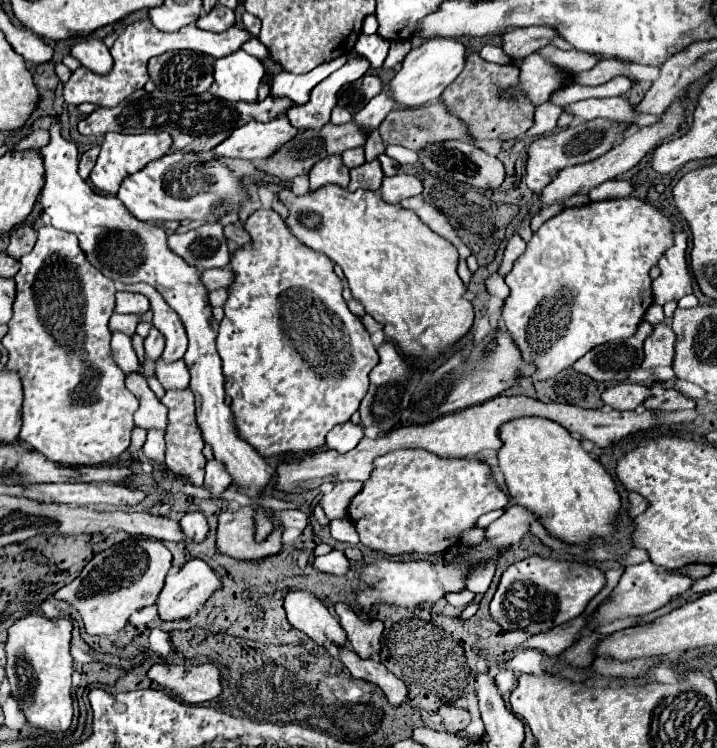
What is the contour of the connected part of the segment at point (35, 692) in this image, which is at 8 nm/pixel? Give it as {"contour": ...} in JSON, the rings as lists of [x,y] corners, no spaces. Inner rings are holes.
{"contour":[[[26,614],[24,618],[16,620],[8,628],[6,640],[6,676],[12,686],[12,696],[18,700],[26,720],[32,726],[44,728],[48,732],[64,732],[72,722],[72,656],[70,656],[70,634],[72,634],[72,620],[70,618],[46,618],[42,614]]]}

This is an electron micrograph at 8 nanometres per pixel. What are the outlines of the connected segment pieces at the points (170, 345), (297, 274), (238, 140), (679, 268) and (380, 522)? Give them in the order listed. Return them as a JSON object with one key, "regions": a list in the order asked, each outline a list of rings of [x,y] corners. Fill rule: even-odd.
{"regions":[[[[130,284],[130,286],[124,286],[124,290],[128,290],[128,292],[142,292],[144,296],[150,298],[153,326],[158,328],[165,337],[165,348],[161,358],[166,360],[166,362],[180,360],[184,356],[186,348],[188,348],[188,338],[186,338],[182,320],[178,320],[180,316],[164,302],[160,292],[156,292],[148,284]]],[[[264,208],[256,210],[254,214],[248,216],[248,220],[244,222],[244,228],[252,240],[250,240],[250,244],[244,244],[238,250],[234,250],[230,256],[230,268],[232,268],[234,280],[228,286],[228,300],[224,304],[224,320],[220,322],[220,332],[218,332],[218,340],[216,340],[218,354],[222,358],[224,378],[226,378],[226,394],[232,398],[232,412],[236,418],[236,428],[238,428],[238,434],[248,444],[252,444],[262,456],[290,456],[290,454],[314,452],[326,444],[326,434],[336,424],[348,422],[350,416],[358,410],[358,406],[368,390],[368,374],[378,364],[378,352],[370,340],[370,334],[362,326],[360,318],[348,310],[348,306],[342,298],[342,280],[336,276],[334,262],[326,254],[310,250],[296,236],[292,236],[292,232],[288,230],[282,216],[274,210],[264,210]]],[[[278,116],[266,124],[248,122],[232,132],[222,144],[214,148],[216,156],[224,158],[242,158],[242,160],[264,160],[296,136],[296,128],[292,128],[288,116]]],[[[676,232],[674,246],[660,258],[658,266],[662,270],[660,278],[654,280],[654,304],[664,306],[666,302],[680,300],[686,294],[692,294],[692,274],[686,262],[688,236],[684,232]]],[[[396,450],[374,460],[374,470],[364,488],[352,498],[348,506],[348,518],[358,530],[360,542],[370,550],[388,554],[388,556],[404,556],[418,554],[426,558],[442,556],[448,548],[460,542],[464,530],[474,528],[478,518],[486,512],[504,508],[508,504],[508,494],[498,488],[498,482],[492,474],[492,468],[486,462],[480,462],[476,456],[472,458],[438,458],[426,450]],[[394,456],[404,456],[394,464]]]]}

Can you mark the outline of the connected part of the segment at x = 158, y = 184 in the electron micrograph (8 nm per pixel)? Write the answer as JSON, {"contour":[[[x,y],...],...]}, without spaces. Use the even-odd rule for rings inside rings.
{"contour":[[[172,152],[160,160],[150,162],[140,172],[128,176],[120,184],[118,198],[124,206],[144,222],[166,222],[166,220],[206,220],[208,216],[220,216],[228,210],[238,210],[240,202],[246,200],[242,182],[230,174],[220,160],[202,160],[198,154]],[[216,200],[224,200],[222,208],[212,210]]]}

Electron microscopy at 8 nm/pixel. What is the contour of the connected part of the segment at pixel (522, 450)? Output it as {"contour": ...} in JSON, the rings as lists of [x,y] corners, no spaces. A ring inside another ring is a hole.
{"contour":[[[516,418],[500,426],[498,432],[502,448],[498,450],[498,466],[506,478],[506,486],[516,504],[530,508],[546,530],[564,540],[566,544],[588,544],[592,538],[604,540],[614,532],[614,518],[620,510],[620,496],[610,474],[602,468],[598,460],[592,460],[590,454],[580,446],[580,440],[572,438],[568,430],[548,418]]]}

